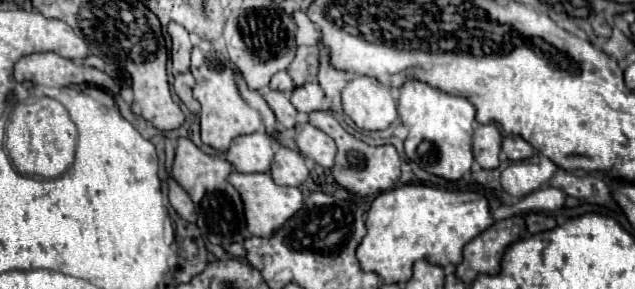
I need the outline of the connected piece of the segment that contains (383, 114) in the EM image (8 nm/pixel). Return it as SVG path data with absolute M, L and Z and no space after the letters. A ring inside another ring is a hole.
M355 76L345 86L343 110L363 130L385 130L397 120L391 90L371 76Z

